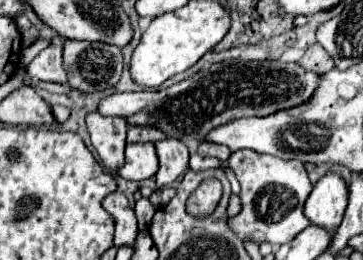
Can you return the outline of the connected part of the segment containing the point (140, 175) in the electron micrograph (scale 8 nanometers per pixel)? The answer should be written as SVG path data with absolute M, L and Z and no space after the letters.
M128 144L126 162L120 176L126 180L146 180L158 172L158 154L154 144Z

